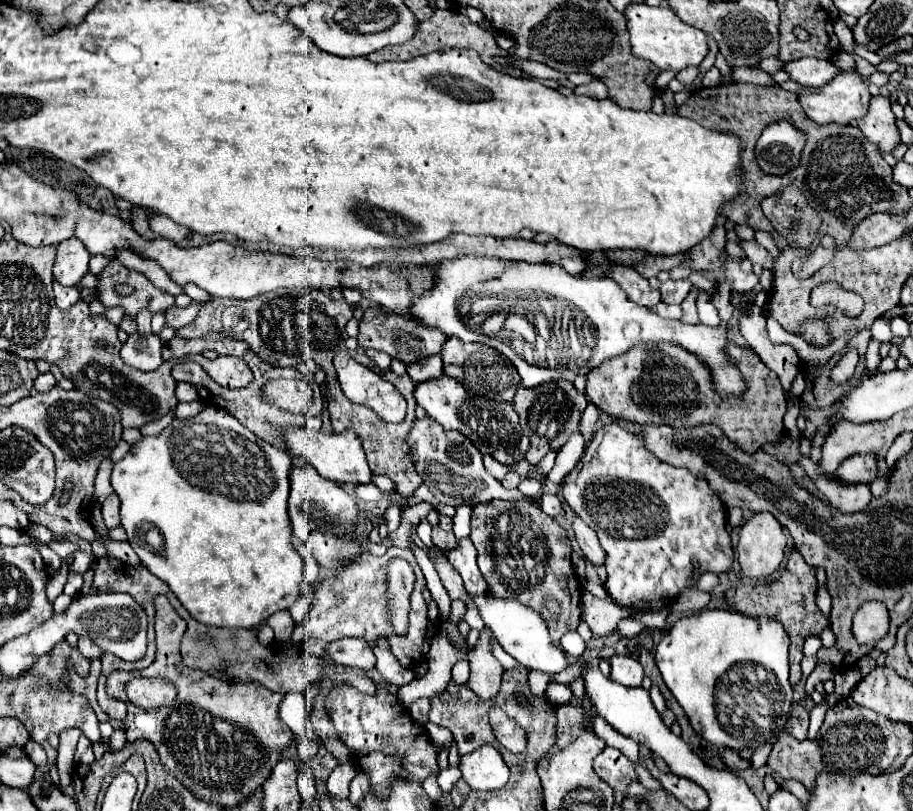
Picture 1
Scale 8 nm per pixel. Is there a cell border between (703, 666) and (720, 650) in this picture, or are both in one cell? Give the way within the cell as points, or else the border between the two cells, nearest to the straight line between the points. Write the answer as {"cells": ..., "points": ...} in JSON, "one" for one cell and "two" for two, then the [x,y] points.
{"cells":"one","points":[[708,654]]}

